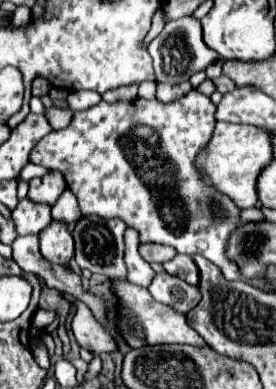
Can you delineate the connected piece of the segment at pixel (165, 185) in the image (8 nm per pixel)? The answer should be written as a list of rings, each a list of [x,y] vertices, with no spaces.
[[[196,89],[170,103],[142,97],[118,103],[100,101],[94,107],[72,111],[72,123],[66,129],[48,133],[34,147],[30,161],[46,169],[58,169],[64,175],[68,189],[78,197],[80,217],[118,217],[126,223],[126,227],[138,231],[140,243],[170,245],[184,255],[202,255],[218,265],[226,279],[244,281],[244,277],[238,273],[238,267],[224,255],[228,235],[238,227],[240,209],[226,195],[202,183],[198,169],[194,167],[198,151],[210,141],[210,135],[214,131],[214,113],[216,105],[210,101],[210,97],[202,95]]]

